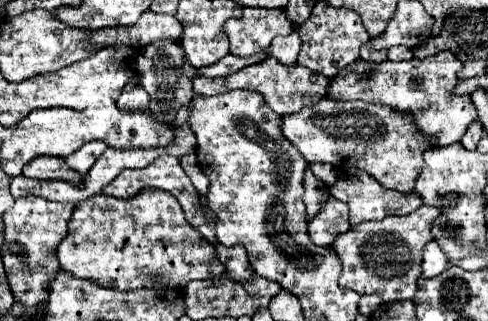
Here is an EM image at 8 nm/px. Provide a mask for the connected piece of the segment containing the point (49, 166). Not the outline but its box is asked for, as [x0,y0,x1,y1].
[22,156,82,184]

